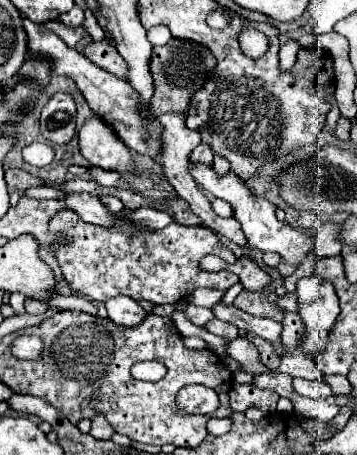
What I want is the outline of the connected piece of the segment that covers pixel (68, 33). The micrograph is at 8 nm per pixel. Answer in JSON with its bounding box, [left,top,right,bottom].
[43,20,85,48]

